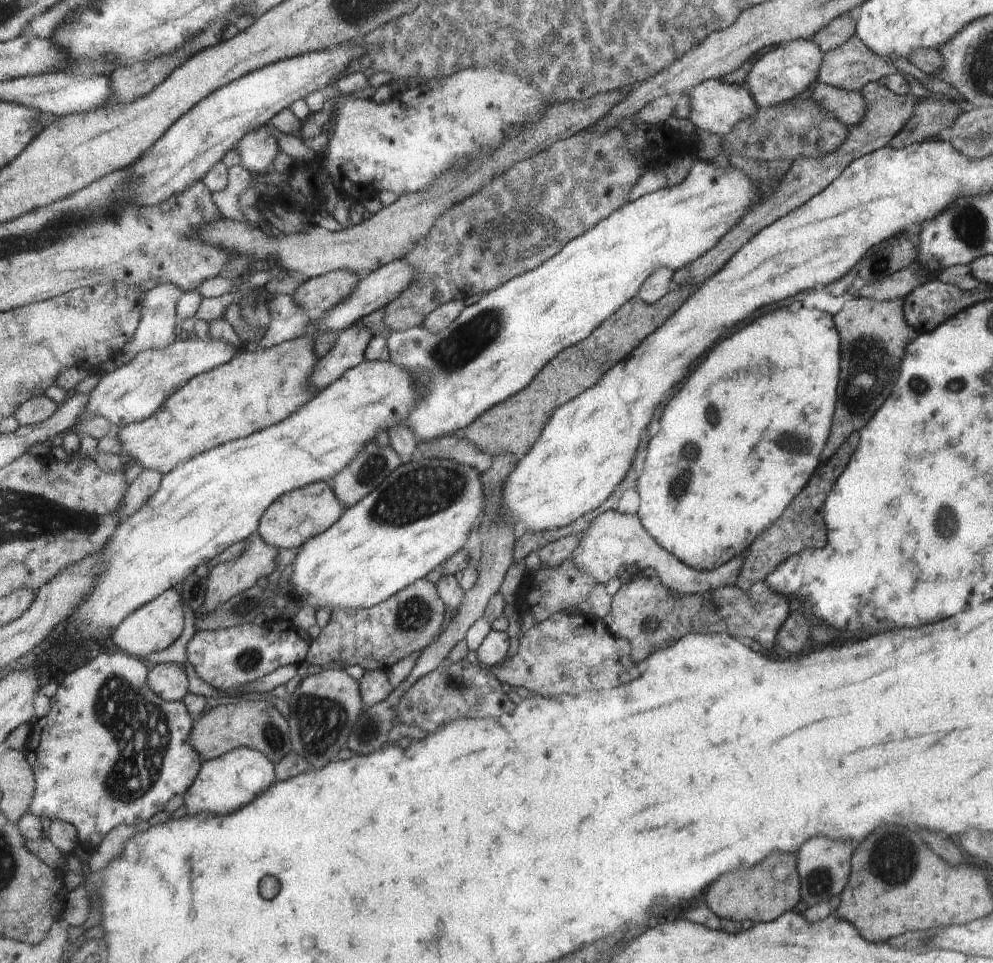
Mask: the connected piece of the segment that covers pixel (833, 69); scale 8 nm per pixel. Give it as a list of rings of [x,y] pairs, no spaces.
[[[856,35],[850,36],[842,46],[838,46],[830,52],[823,52],[823,54],[817,80],[820,83],[828,84],[828,86],[846,90],[846,92],[860,92],[868,82],[878,82],[882,76],[887,77],[896,70],[904,70],[907,59],[894,56],[894,58],[886,60],[886,58],[874,54]]]

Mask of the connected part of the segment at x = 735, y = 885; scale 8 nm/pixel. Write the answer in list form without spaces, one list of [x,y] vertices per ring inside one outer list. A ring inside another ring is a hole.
[[[773,853],[772,856],[762,861],[761,865],[754,866],[740,866],[736,872],[730,874],[722,874],[718,878],[718,882],[714,882],[712,886],[703,894],[703,899],[708,905],[708,908],[724,920],[733,920],[740,923],[744,920],[752,920],[755,923],[769,923],[782,914],[790,911],[801,900],[801,875],[797,871],[797,855],[785,853]]]

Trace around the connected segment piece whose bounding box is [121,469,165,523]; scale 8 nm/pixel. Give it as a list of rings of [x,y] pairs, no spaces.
[[[145,469],[142,475],[131,484],[125,501],[125,510],[121,515],[121,523],[137,514],[160,490],[165,475],[159,469]]]

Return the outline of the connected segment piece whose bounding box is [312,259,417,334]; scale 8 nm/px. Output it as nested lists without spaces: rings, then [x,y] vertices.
[[[398,259],[382,266],[381,269],[361,275],[357,286],[353,289],[353,293],[345,301],[340,302],[333,309],[327,311],[320,320],[312,322],[314,324],[314,332],[318,330],[318,334],[320,334],[327,331],[346,329],[357,321],[364,319],[367,315],[384,308],[401,293],[407,291],[416,273],[417,271],[414,271],[414,268],[409,266],[406,260]]]

